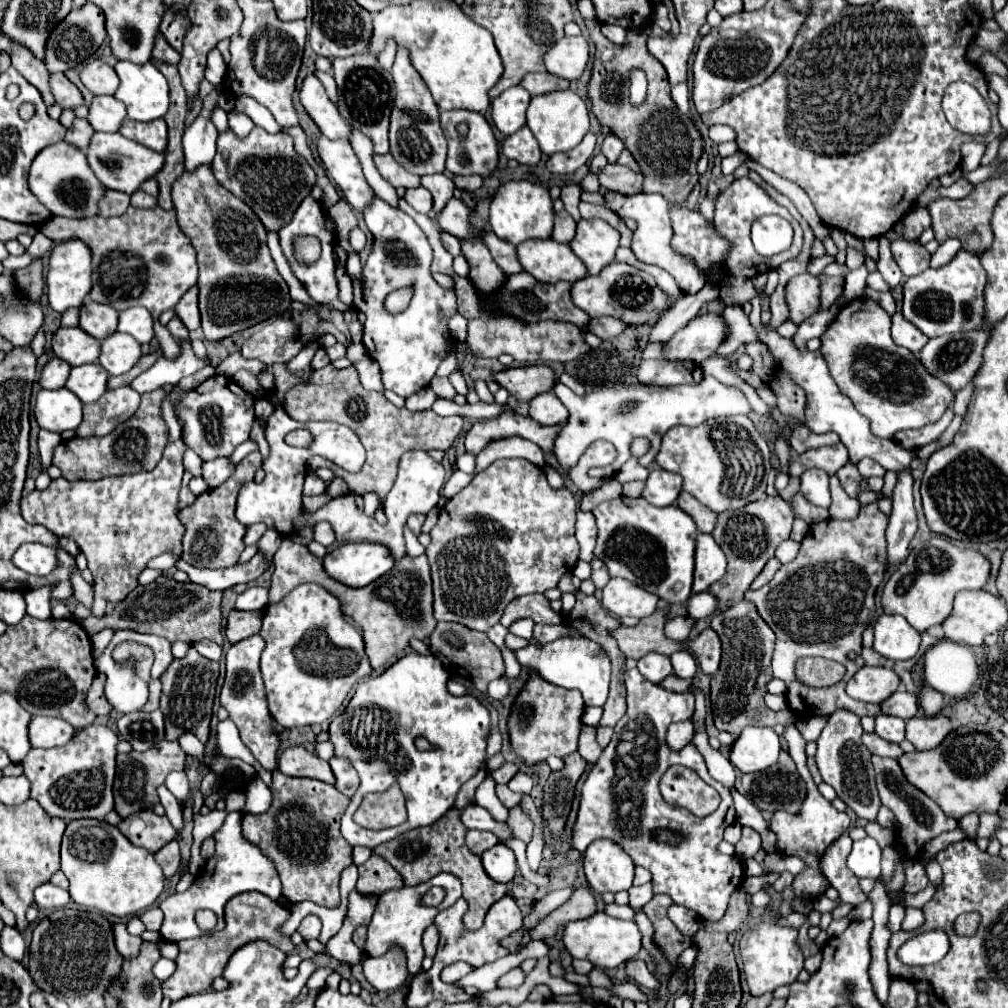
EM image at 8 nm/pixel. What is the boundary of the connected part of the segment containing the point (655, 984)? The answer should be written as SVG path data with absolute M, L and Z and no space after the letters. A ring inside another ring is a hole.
M638 958L628 960L628 962L626 962L625 970L630 980L634 980L634 982L650 990L660 988L660 981L655 975L649 972L647 965L644 964L642 960L638 960Z

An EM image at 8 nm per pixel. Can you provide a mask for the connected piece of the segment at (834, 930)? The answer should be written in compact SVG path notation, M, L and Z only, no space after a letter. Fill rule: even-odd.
M838 918L838 920L832 920L830 922L830 926L826 928L826 934L832 938L832 936L840 936L844 930L846 930L846 926L850 924L850 920L848 918Z

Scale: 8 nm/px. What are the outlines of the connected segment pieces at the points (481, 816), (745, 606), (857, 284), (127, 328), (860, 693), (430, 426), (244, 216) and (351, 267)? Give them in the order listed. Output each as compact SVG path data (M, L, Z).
M472 803L462 809L460 818L468 828L478 828L478 830L482 828L482 830L494 832L498 838L512 838L512 832L510 832L510 828L506 824L496 822L488 814L488 810L477 804Z
M736 602L732 608L712 616L710 628L720 636L722 662L710 682L710 702L714 710L714 724L722 732L740 736L746 726L776 726L792 724L794 720L782 720L782 716L770 716L770 708L764 704L766 682L770 674L770 658L774 652L774 632L758 616L752 602Z
M862 264L856 270L850 270L850 274L844 280L844 296L848 300L854 300L854 298L860 298L862 296L862 290L866 286L866 276L868 276L866 264Z
M134 306L130 310L120 312L118 332L126 332L134 336L140 344L148 344L154 338L154 320L146 308Z
M860 668L852 680L846 684L846 692L862 702L882 704L888 696L892 696L900 686L900 678L894 670L888 668Z
M328 364L326 368L314 370L312 380L308 384L298 384L286 392L284 410L288 412L290 418L300 420L300 422L330 420L330 422L338 422L338 424L348 424L348 428L352 428L358 434L358 438L362 440L366 454L368 454L366 464L360 472L350 474L350 472L338 468L336 464L332 464L324 458L318 458L318 456L310 458L308 468L312 468L312 470L330 468L338 478L342 478L348 484L350 492L356 492L356 494L374 492L380 498L378 508L384 506L386 494L390 492L390 488L396 480L398 460L404 452L408 452L408 450L448 450L462 430L460 416L442 418L442 416L434 414L432 410L410 412L406 408L392 406L384 398L382 392L364 390L358 380L358 374L352 366L338 370L332 364Z
M210 166L184 172L172 186L172 200L178 226L198 254L198 306L206 340L224 340L280 316L290 306L288 284L274 266L262 222L240 198L216 182Z
M350 254L350 256L348 256L346 274L348 274L350 278L354 278L354 280L360 280L360 278L362 278L362 264L360 264L358 254Z

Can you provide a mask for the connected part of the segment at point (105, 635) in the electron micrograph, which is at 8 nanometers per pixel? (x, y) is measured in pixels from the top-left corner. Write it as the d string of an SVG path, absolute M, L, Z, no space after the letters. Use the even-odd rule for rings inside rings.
M104 629L101 632L91 637L93 656L98 657L100 652L108 646L110 640L114 635L114 631L111 629Z

